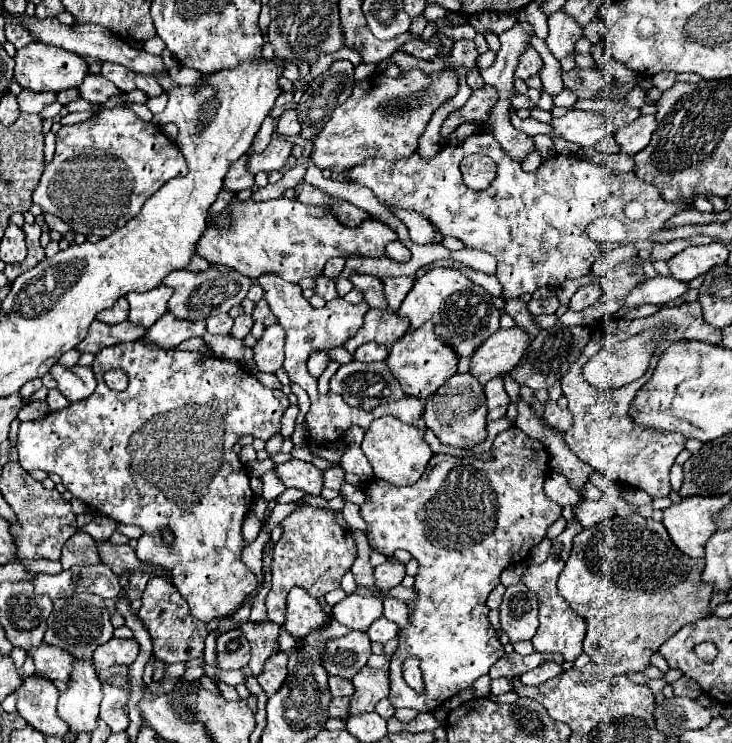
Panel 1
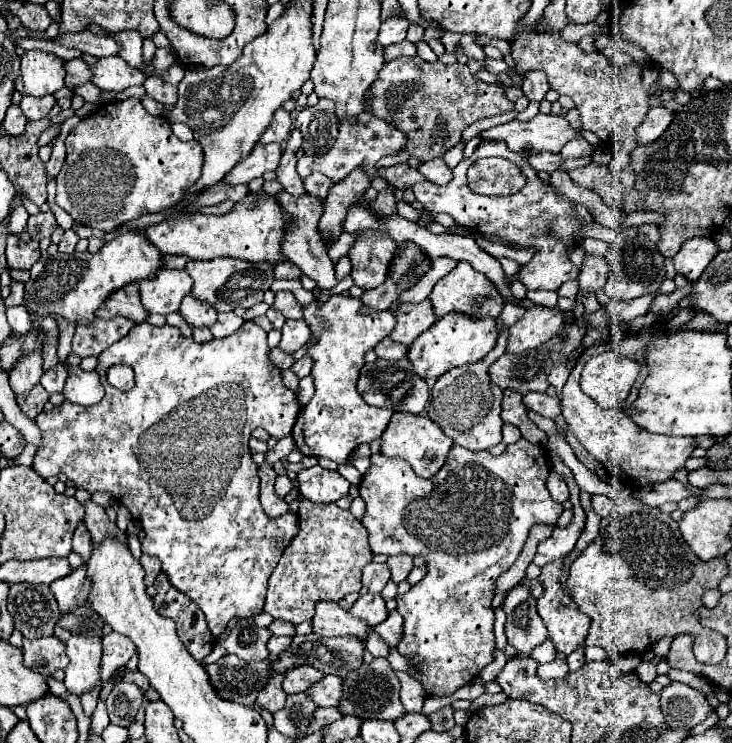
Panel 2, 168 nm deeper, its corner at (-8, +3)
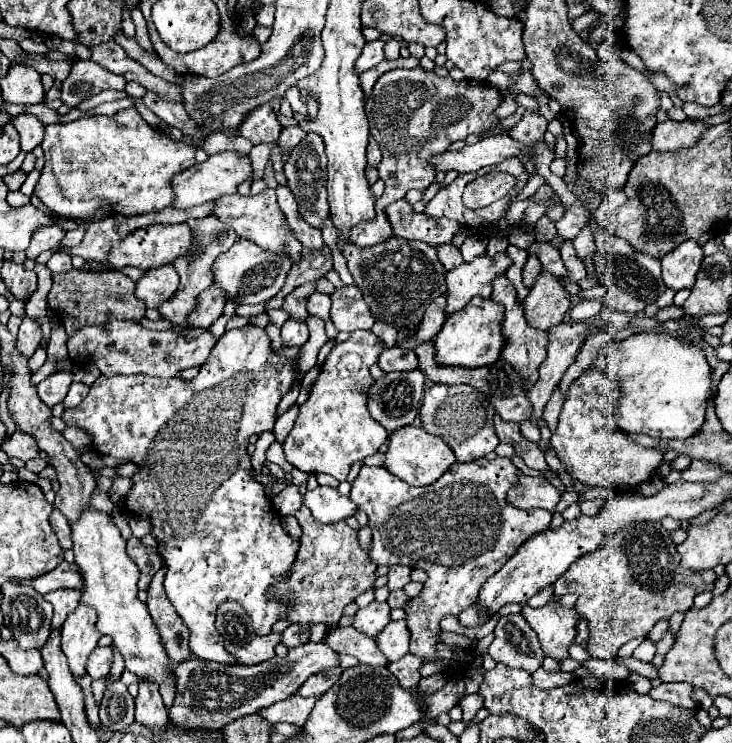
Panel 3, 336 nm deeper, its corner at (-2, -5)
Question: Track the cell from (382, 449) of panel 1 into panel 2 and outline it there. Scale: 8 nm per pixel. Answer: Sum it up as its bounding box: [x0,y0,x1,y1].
[381,412,453,478]

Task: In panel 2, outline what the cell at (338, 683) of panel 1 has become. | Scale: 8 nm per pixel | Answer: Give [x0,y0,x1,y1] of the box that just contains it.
[307,676,343,708]

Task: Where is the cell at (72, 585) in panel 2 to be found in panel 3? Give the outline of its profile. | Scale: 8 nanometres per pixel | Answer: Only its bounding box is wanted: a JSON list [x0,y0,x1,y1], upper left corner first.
[45,590,81,632]

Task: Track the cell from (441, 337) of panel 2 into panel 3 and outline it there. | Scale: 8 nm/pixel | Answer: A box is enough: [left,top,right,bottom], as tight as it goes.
[435,298,503,368]

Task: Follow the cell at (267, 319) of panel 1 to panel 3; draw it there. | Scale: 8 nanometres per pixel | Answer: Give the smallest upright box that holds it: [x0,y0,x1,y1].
[281,284,315,320]

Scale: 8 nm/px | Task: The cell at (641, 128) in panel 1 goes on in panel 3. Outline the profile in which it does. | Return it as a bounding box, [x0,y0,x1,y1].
[651,120,707,150]

